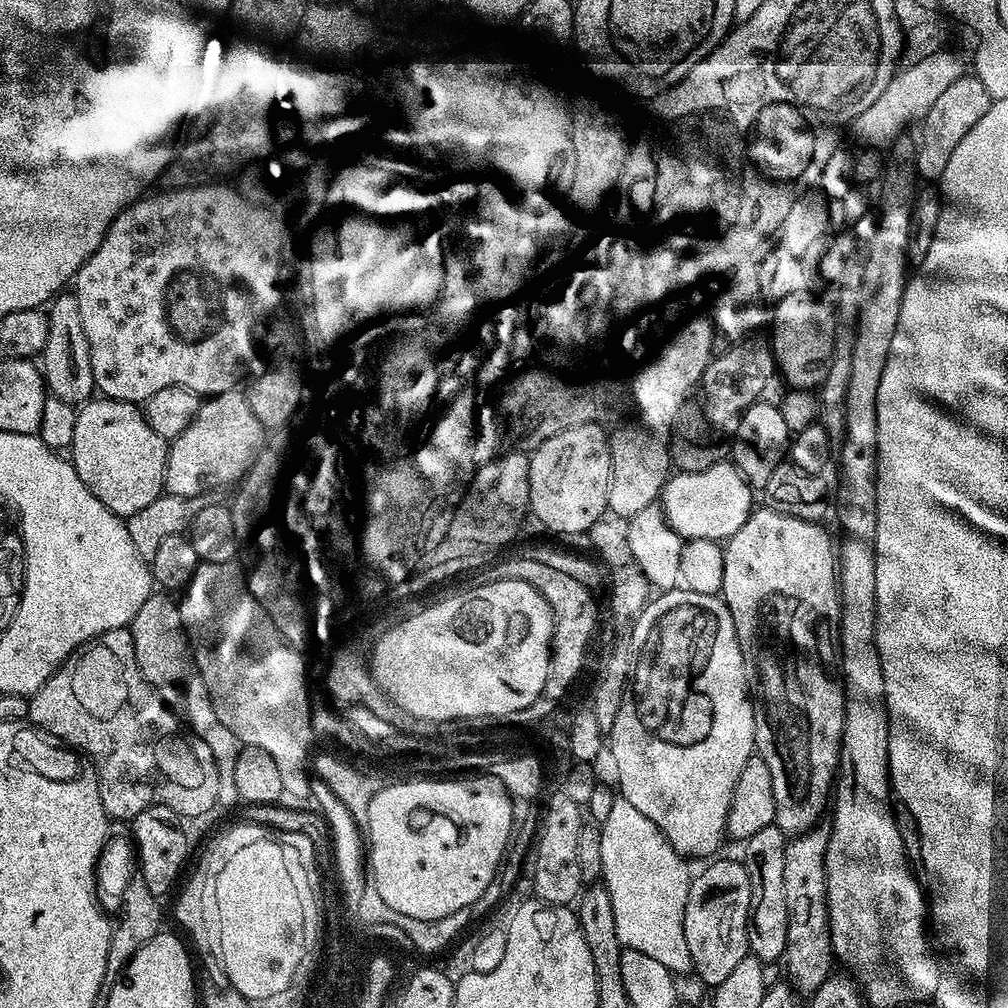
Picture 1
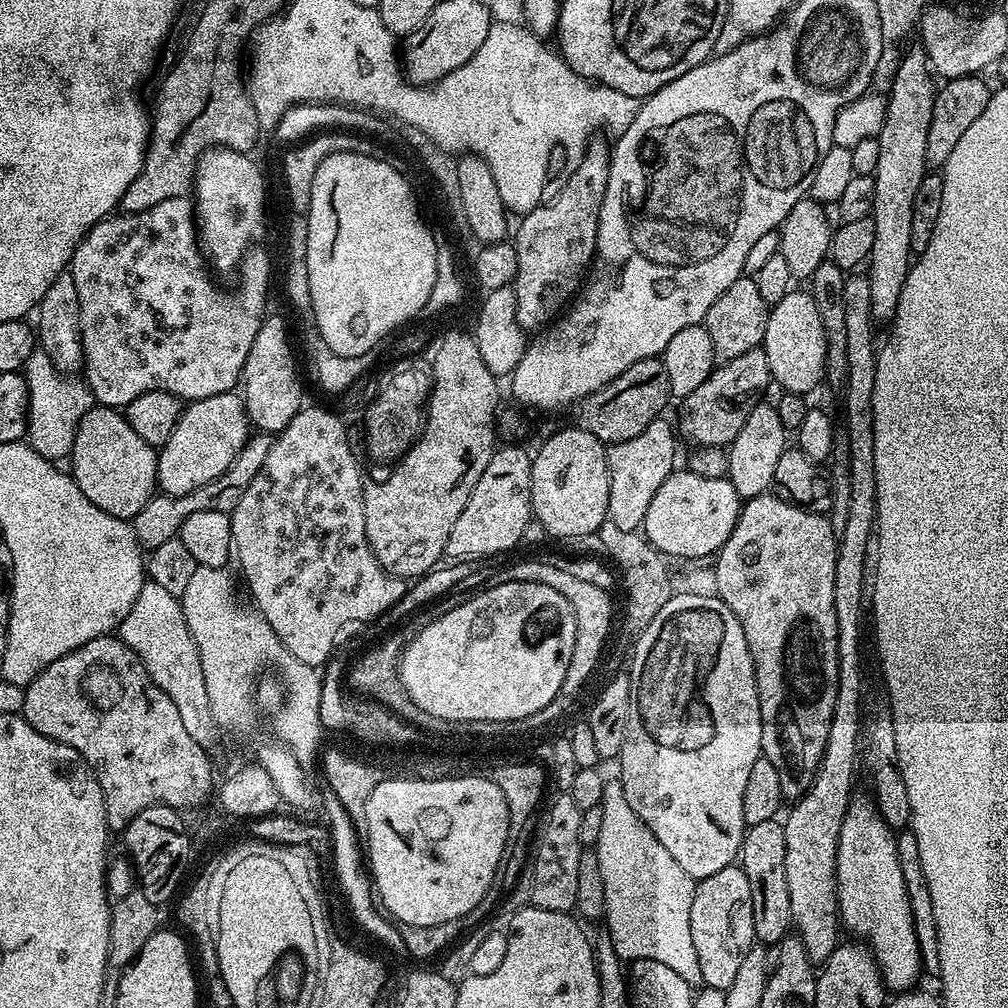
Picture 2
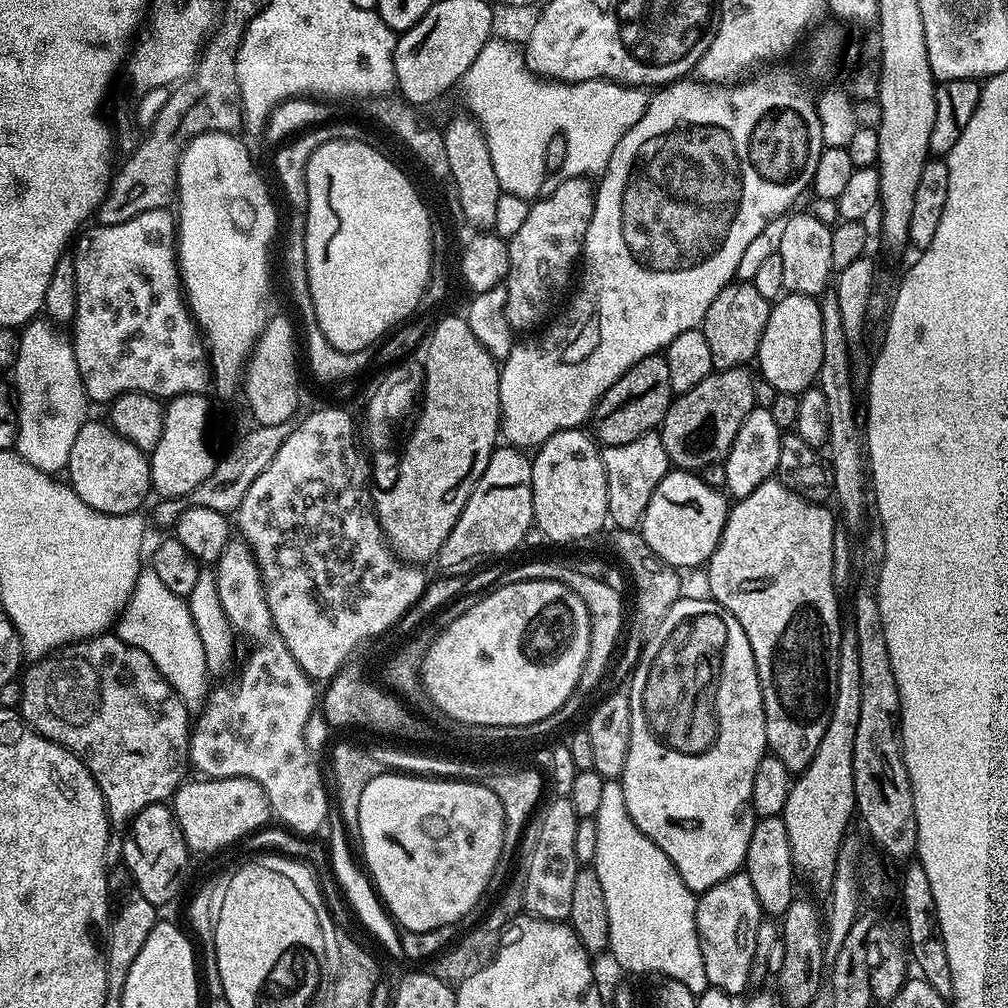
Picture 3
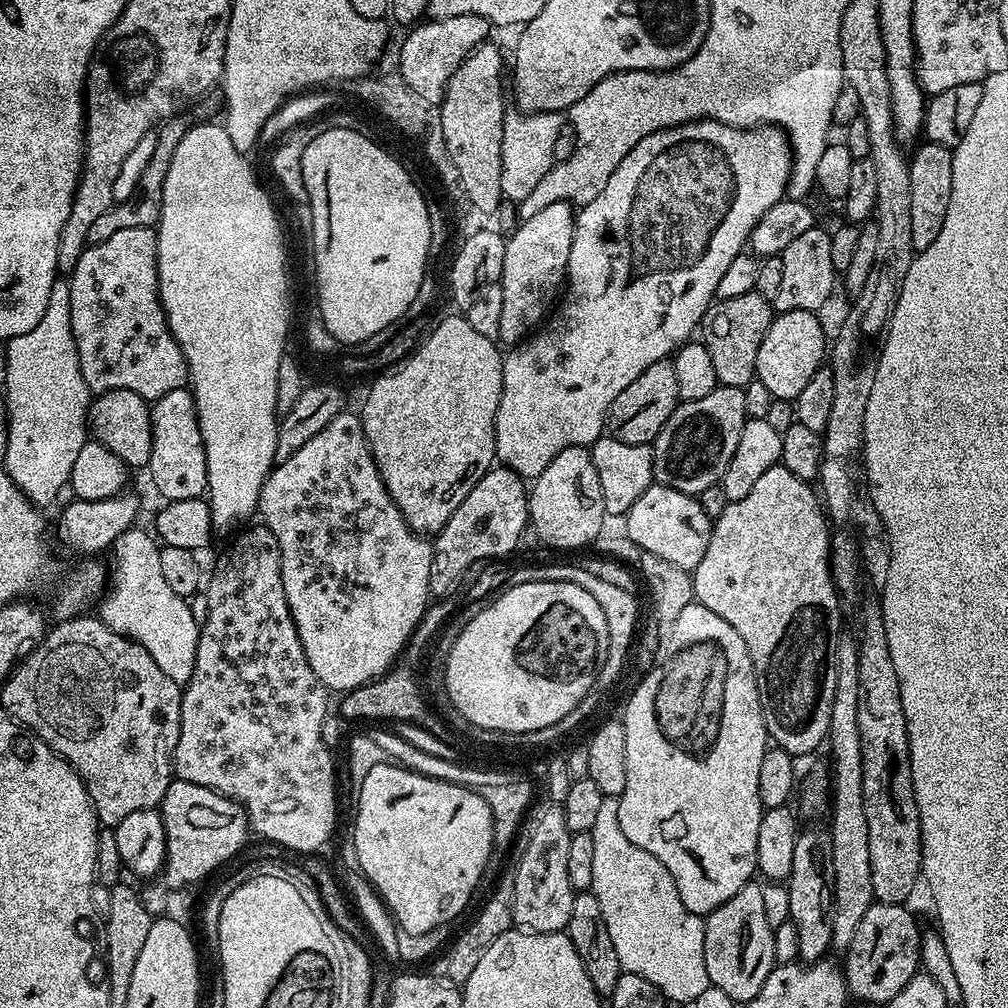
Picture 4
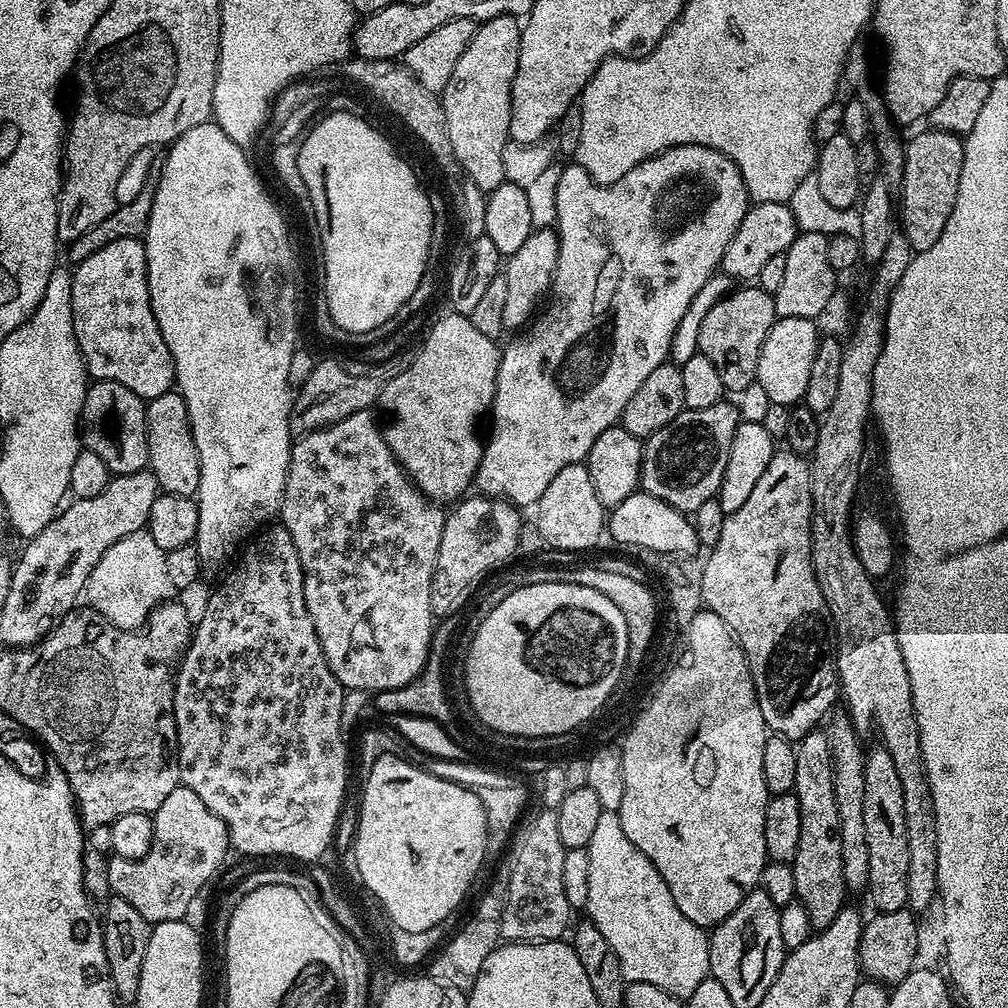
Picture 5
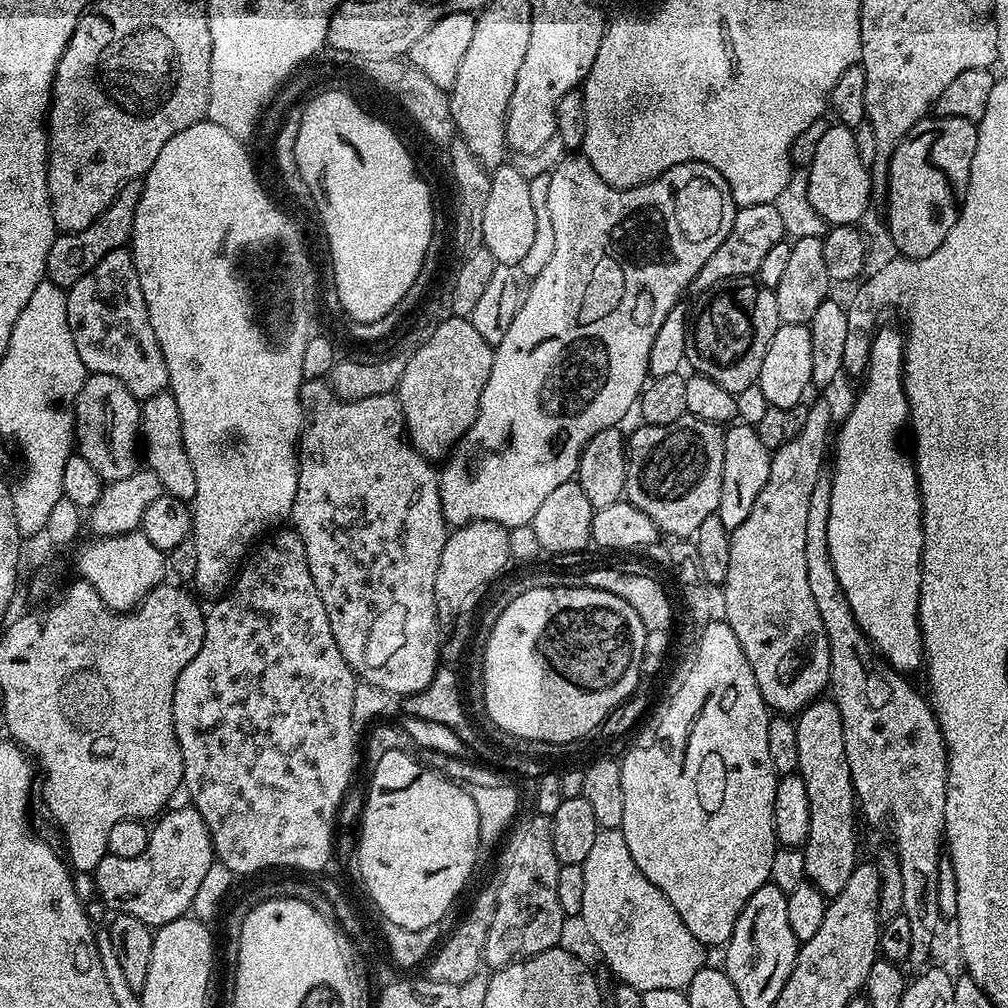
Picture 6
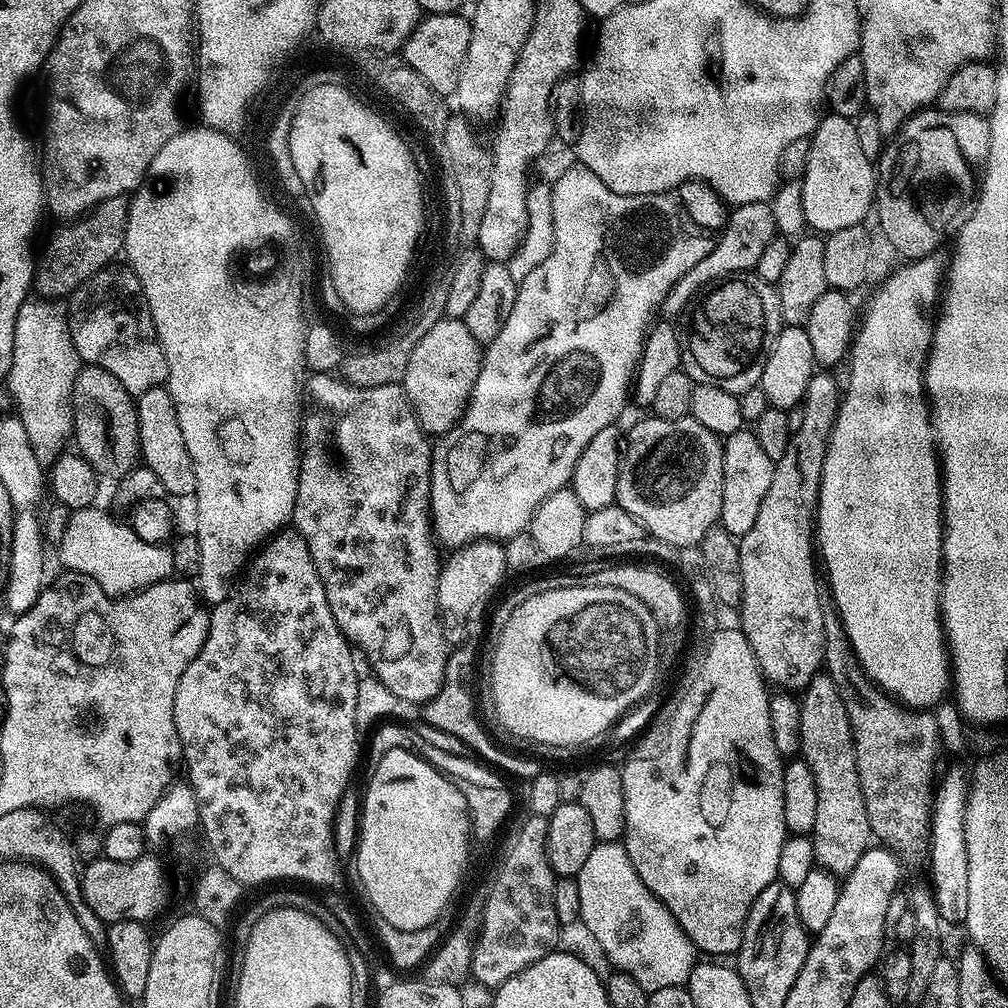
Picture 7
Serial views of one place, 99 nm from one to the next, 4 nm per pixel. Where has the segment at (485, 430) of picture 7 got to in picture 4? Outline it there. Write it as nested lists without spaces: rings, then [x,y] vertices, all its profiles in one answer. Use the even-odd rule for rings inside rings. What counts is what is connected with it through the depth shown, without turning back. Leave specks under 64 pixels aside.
[[[701,118],[690,120],[687,124],[676,124],[672,128],[661,128],[659,132],[642,138],[626,154],[626,158],[618,162],[602,194],[598,194],[598,198],[594,198],[576,212],[576,229],[574,242],[570,246],[566,291],[563,293],[564,301],[562,301],[563,296],[559,301],[560,309],[558,309],[559,304],[555,309],[556,317],[554,312],[551,319],[539,331],[515,345],[509,351],[512,353],[504,356],[504,385],[500,395],[500,409],[496,415],[496,460],[503,467],[511,468],[521,478],[535,478],[542,474],[542,470],[546,470],[546,466],[550,466],[550,462],[562,450],[570,446],[591,446],[605,431],[608,411],[614,398],[618,398],[618,394],[622,394],[622,390],[626,390],[626,386],[630,386],[630,382],[634,382],[634,378],[638,378],[642,370],[646,370],[654,362],[669,359],[676,349],[691,337],[688,335],[699,329],[700,322],[704,319],[704,311],[708,309],[709,304],[713,303],[718,282],[722,279],[722,274],[726,274],[726,266],[730,266],[730,262],[734,262],[734,258],[745,251],[748,235],[754,230],[758,218],[762,218],[762,214],[766,214],[766,210],[770,210],[774,202],[785,199],[787,192],[784,191],[790,188],[791,178],[792,141],[789,140],[783,128],[757,126],[737,130],[729,124]],[[716,160],[724,160],[724,193],[720,196],[720,205],[717,208],[687,208],[680,200],[667,200],[668,192],[676,192],[679,188],[714,187]]]

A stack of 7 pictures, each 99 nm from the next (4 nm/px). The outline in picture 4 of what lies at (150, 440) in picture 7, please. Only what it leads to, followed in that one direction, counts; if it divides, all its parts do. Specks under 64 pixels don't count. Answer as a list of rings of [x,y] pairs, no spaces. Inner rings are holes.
[[[187,387],[170,390],[151,405],[151,410],[152,449],[146,472],[152,475],[157,494],[165,501],[203,497],[208,486],[206,450],[191,391]]]

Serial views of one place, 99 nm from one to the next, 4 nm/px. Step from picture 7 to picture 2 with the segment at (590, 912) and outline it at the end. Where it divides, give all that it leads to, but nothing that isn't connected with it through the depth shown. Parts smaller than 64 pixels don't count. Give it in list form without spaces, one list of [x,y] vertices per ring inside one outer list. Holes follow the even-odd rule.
[[[619,778],[605,779],[600,809],[602,831],[594,851],[605,886],[606,930],[612,935],[614,950],[621,961],[662,962],[662,966],[686,978],[688,984],[703,985],[698,950],[694,950],[694,938],[690,935],[690,906],[694,906],[697,881],[670,858],[666,846],[634,814],[634,806],[630,806]]]

